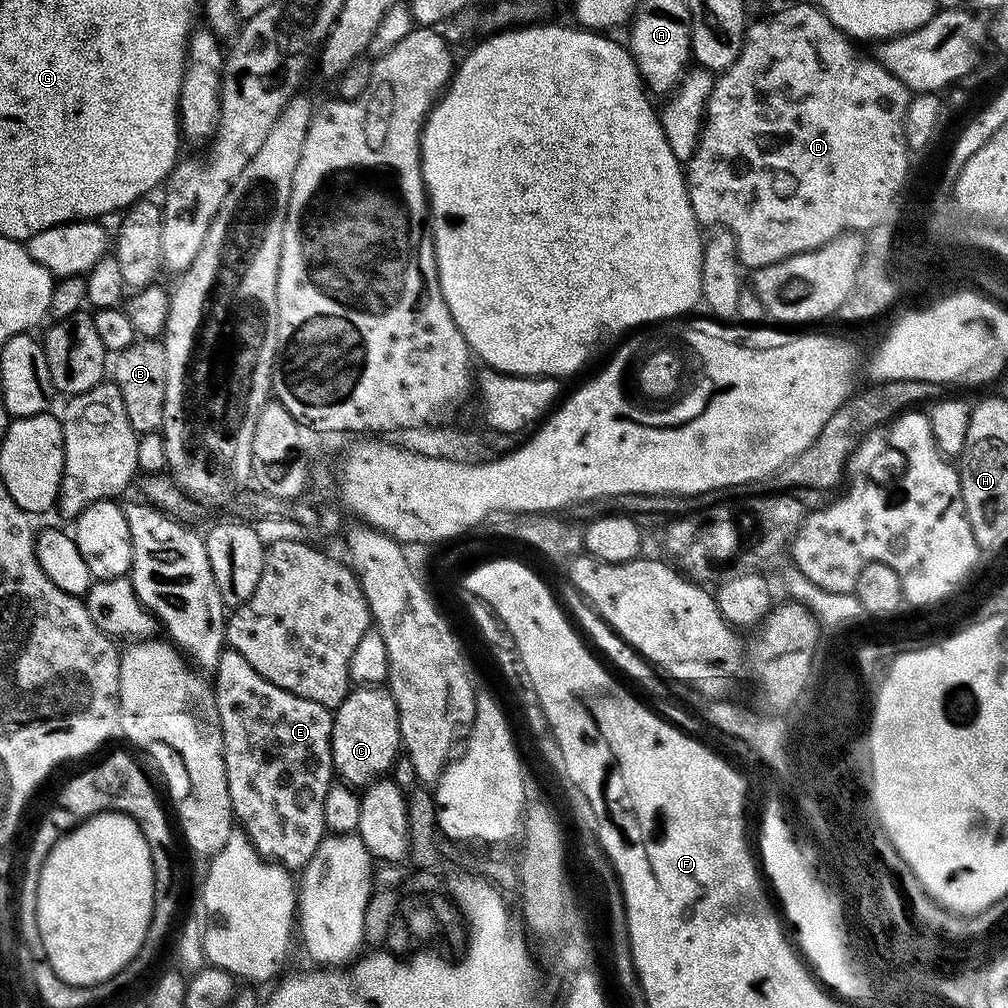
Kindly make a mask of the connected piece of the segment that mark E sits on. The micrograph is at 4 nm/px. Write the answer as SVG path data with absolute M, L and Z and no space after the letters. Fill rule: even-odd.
M230 647L221 652L214 675L214 695L224 743L226 786L230 790L233 817L259 856L281 868L303 870L326 835L322 806L326 806L326 790L330 790L334 783L332 712L318 702L298 698L274 686L274 682L266 682L266 678L262 678L242 654Z

